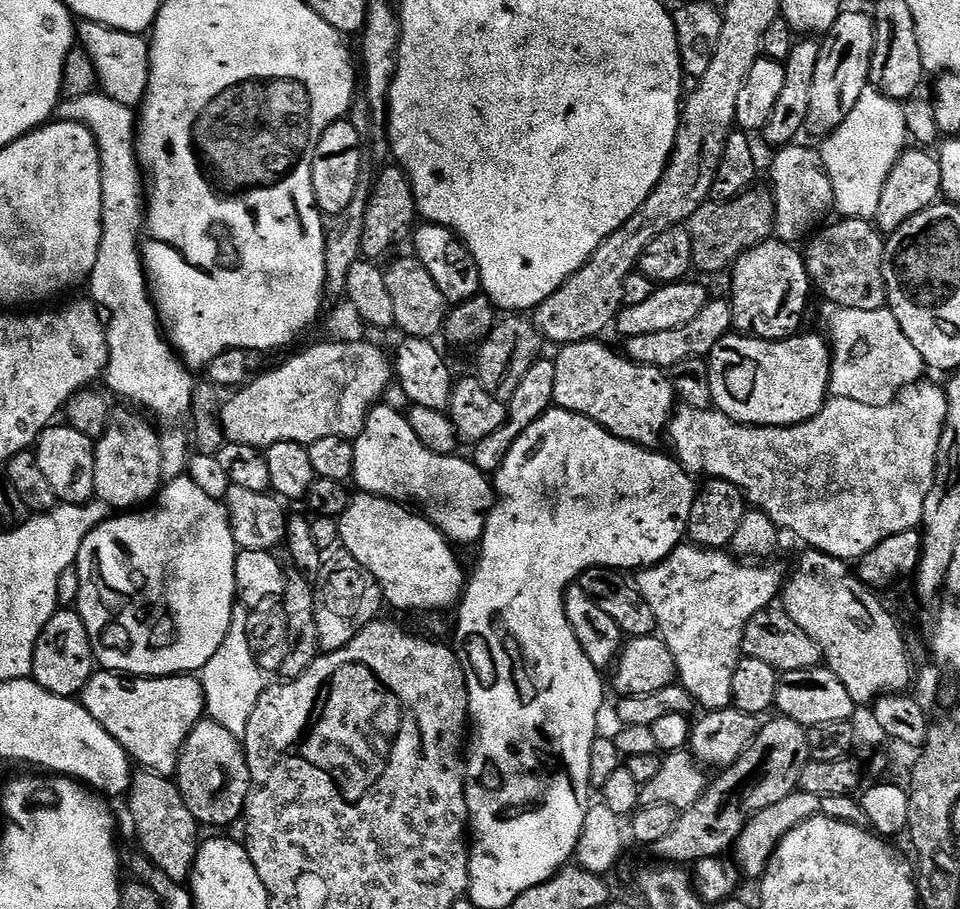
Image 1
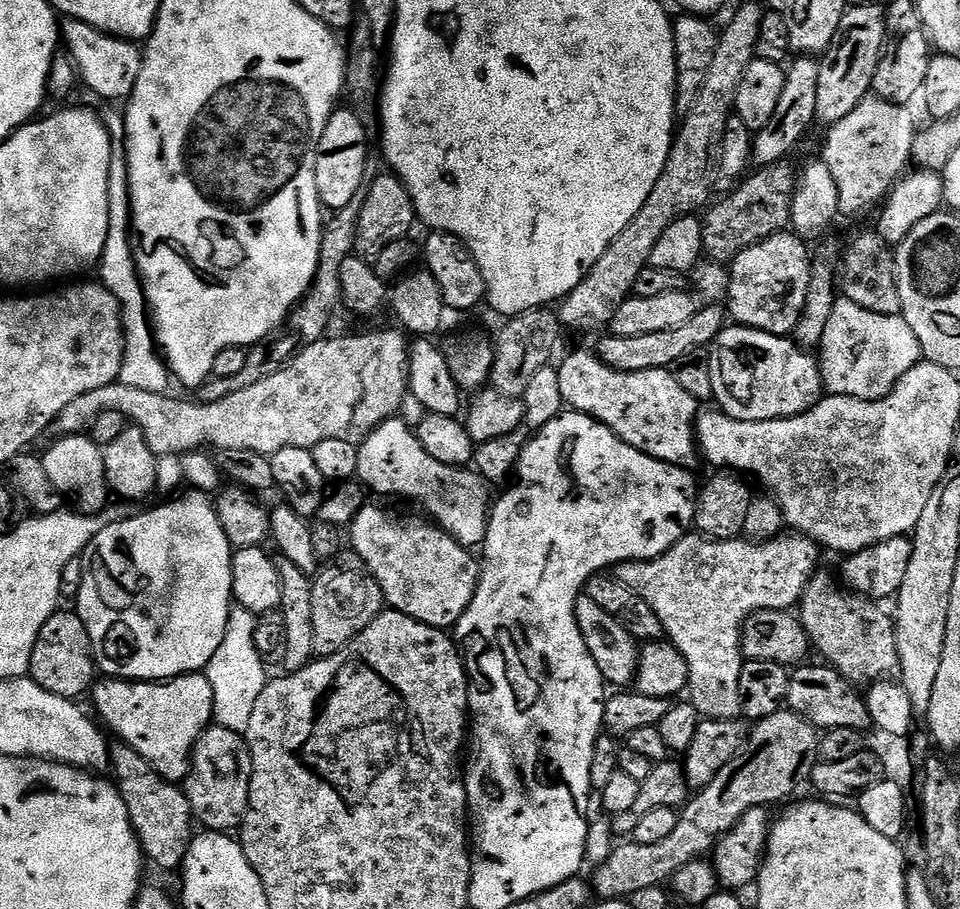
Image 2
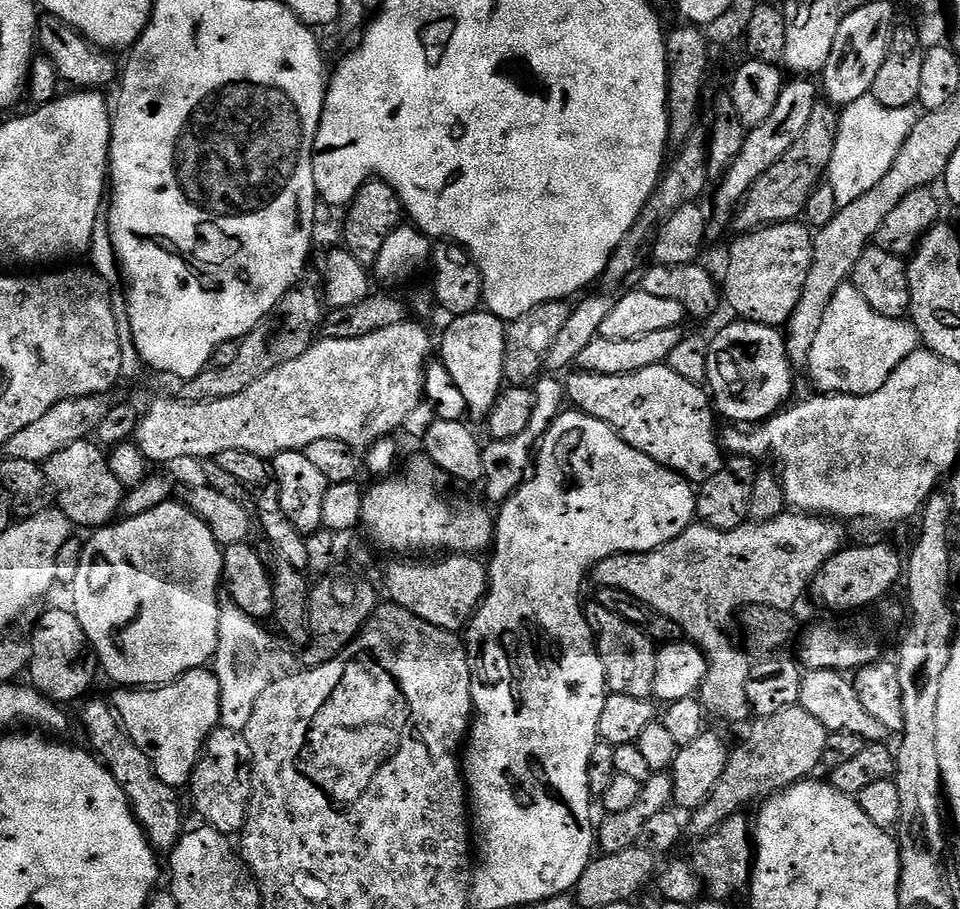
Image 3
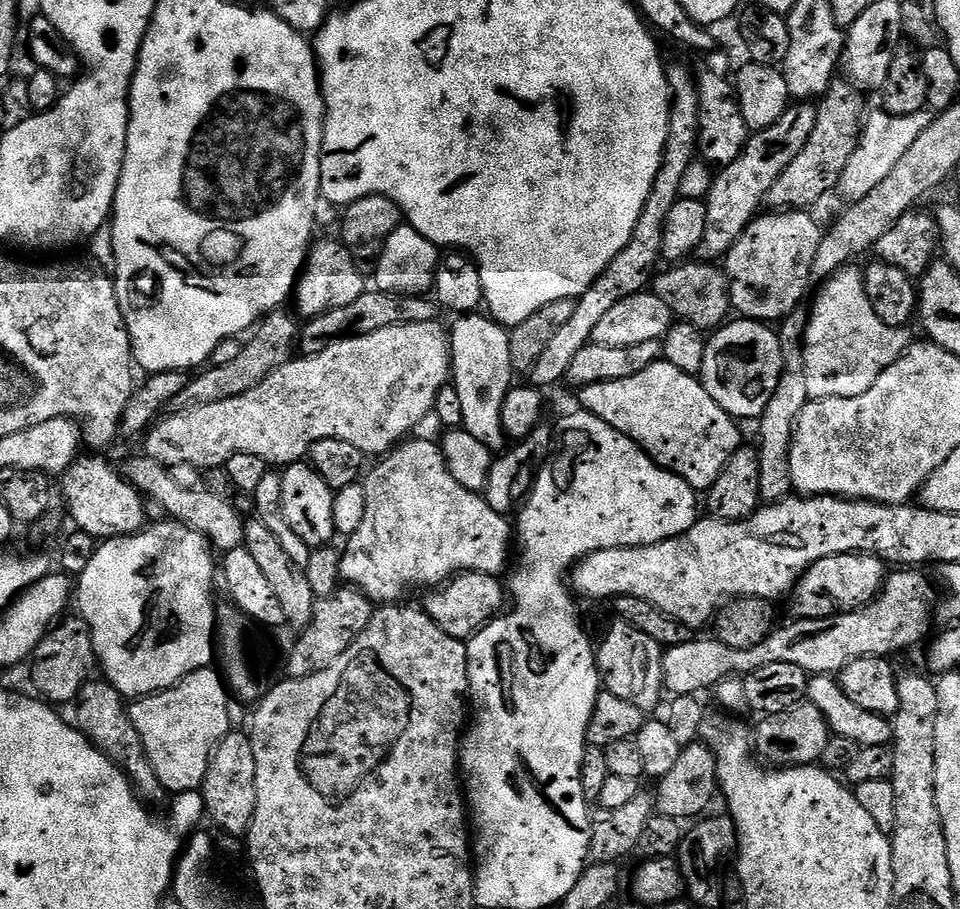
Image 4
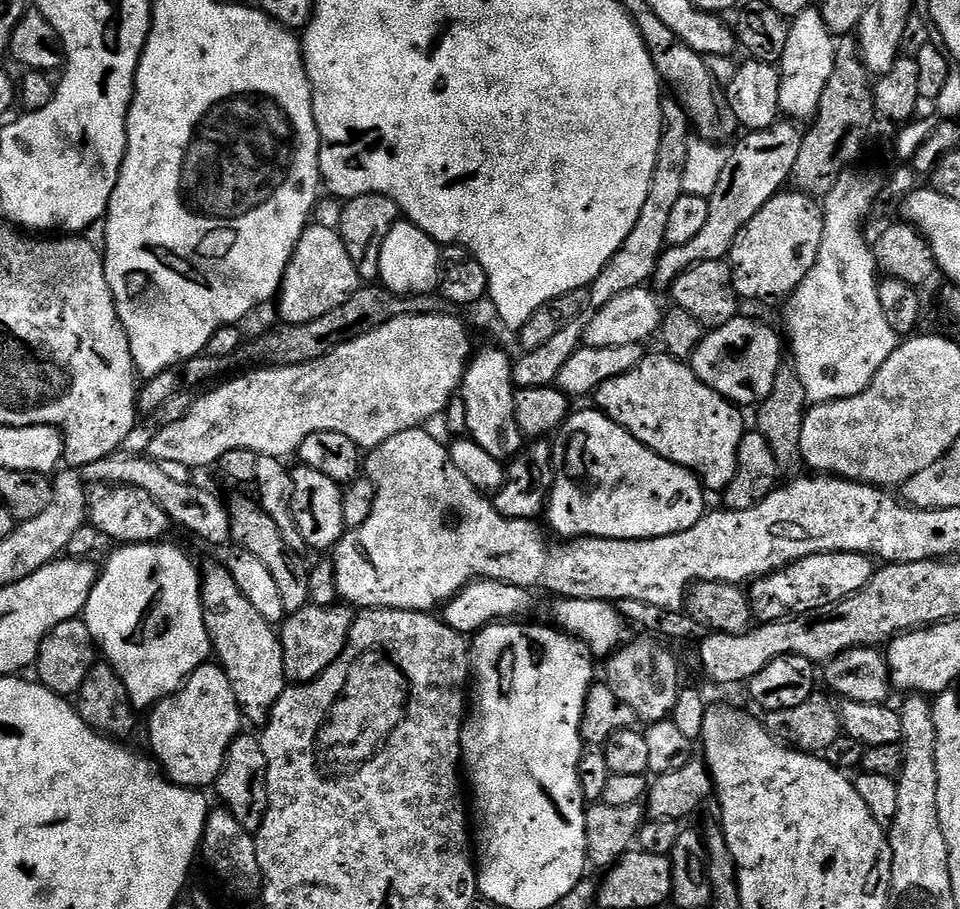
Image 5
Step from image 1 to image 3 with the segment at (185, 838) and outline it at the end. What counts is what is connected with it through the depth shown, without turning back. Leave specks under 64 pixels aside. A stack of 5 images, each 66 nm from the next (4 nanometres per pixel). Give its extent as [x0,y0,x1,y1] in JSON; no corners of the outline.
[83,699,186,854]

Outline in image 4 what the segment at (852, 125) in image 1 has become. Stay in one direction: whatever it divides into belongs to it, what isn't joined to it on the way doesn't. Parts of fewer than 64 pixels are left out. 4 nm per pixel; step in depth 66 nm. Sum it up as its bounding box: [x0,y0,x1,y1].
[838,110,933,202]

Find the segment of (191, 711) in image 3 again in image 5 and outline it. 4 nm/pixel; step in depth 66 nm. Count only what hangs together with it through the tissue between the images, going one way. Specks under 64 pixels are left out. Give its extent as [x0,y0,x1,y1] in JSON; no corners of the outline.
[147,662,242,790]

